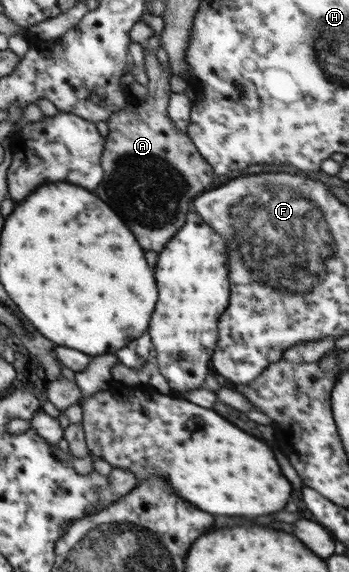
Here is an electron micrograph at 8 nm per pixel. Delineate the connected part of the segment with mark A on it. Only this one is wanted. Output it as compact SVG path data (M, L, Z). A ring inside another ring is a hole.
M145 51L145 72L149 79L147 89L149 97L140 105L126 105L116 111L107 121L108 135L105 138L105 150L100 159L103 167L102 185L98 185L96 195L108 203L116 215L134 231L140 247L144 251L162 251L162 247L176 235L176 231L186 223L186 215L190 211L190 201L197 198L212 184L213 167L202 157L193 141L184 131L178 131L174 121L168 115L168 104L172 91L170 90L171 73L166 71L156 51Z

